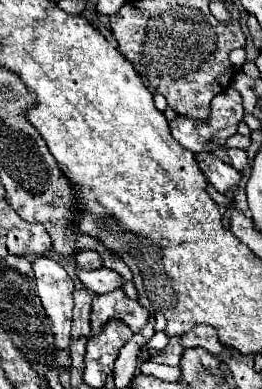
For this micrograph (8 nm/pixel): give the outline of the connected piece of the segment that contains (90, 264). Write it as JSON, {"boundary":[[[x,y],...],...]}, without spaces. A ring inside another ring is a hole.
{"boundary":[[[79,251],[79,253],[75,253],[75,263],[77,263],[79,269],[85,269],[85,271],[95,271],[95,269],[103,267],[103,261],[95,251]]]}

